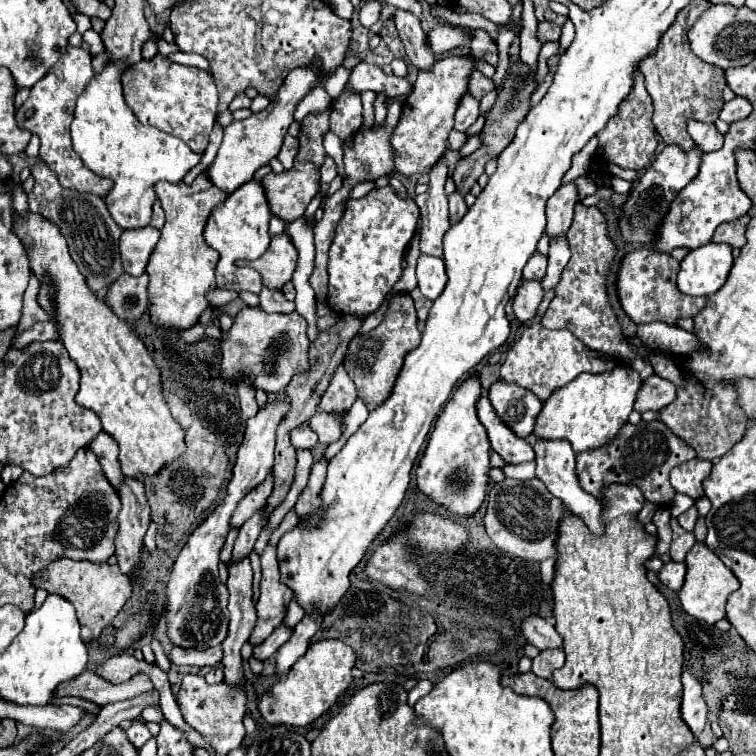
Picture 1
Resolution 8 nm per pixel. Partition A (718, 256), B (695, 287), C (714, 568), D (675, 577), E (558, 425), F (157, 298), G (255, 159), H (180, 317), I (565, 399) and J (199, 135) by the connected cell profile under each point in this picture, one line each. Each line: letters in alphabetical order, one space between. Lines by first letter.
A B
C
D
E I
F H
G
J

